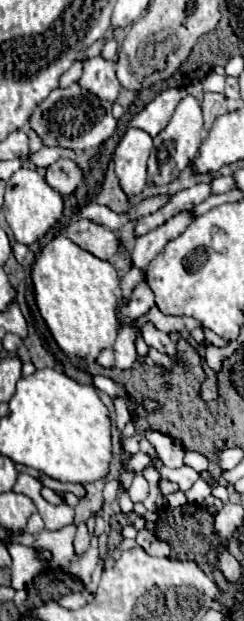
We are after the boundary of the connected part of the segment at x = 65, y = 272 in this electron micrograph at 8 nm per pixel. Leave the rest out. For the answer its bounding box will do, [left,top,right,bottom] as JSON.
[32,236,120,360]

